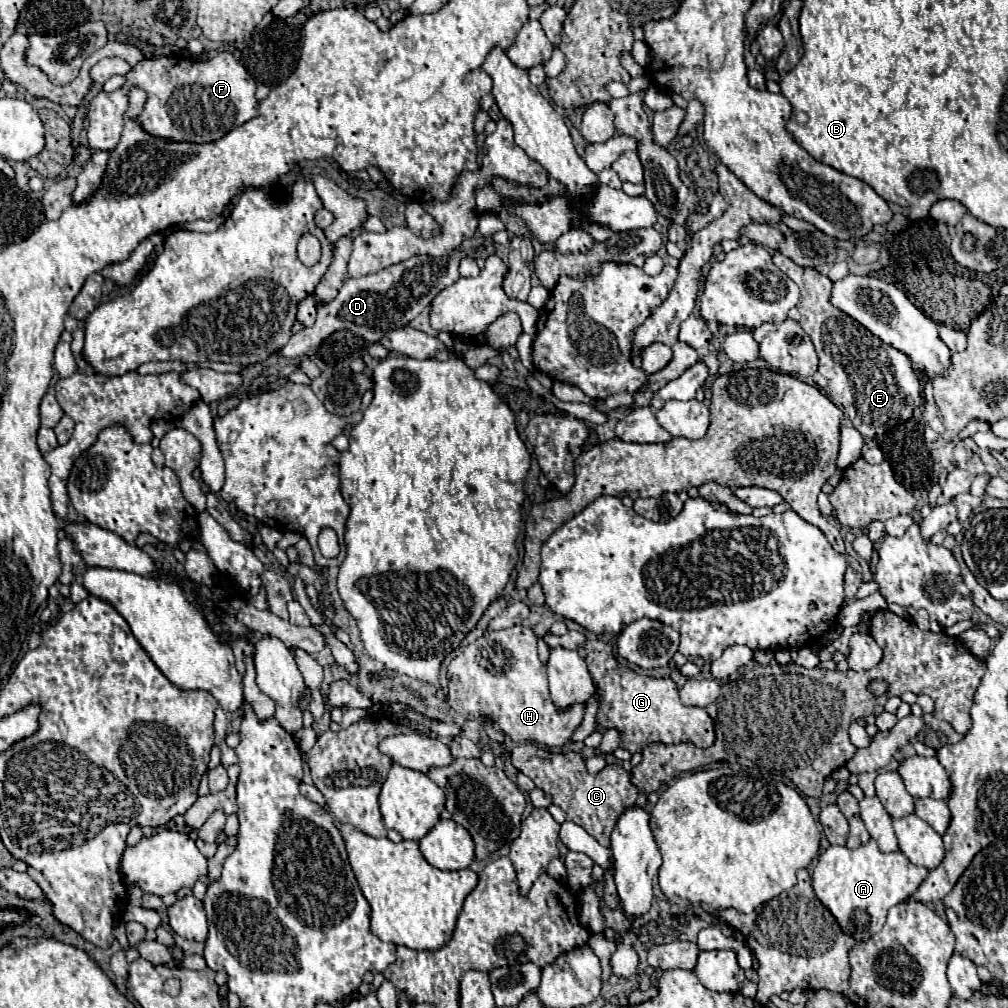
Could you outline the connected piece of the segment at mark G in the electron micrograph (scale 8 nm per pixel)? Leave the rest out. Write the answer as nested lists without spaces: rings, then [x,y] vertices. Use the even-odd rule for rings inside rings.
[[[602,640],[586,642],[586,664],[596,686],[598,714],[596,724],[604,730],[616,728],[622,736],[620,748],[630,754],[642,752],[648,744],[680,744],[690,742],[698,748],[708,748],[714,744],[714,722],[704,708],[684,706],[678,696],[678,686],[670,678],[642,676],[628,666],[618,664],[612,654],[612,646]]]

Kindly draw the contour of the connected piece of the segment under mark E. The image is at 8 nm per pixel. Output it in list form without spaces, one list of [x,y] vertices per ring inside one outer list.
[[[774,252],[772,260],[800,286],[802,298],[796,306],[802,316],[800,326],[816,346],[820,358],[818,372],[828,380],[830,400],[844,412],[846,418],[850,418],[854,428],[864,438],[874,438],[912,418],[912,412],[922,406],[922,384],[912,368],[912,360],[904,352],[886,346],[862,324],[834,308],[830,304],[832,282],[826,276],[818,274],[814,268],[796,266],[780,252]]]

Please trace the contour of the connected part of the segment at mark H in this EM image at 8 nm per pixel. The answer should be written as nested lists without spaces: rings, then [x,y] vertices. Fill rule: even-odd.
[[[514,626],[506,630],[498,630],[496,634],[484,634],[476,642],[468,644],[460,654],[456,654],[448,664],[448,704],[468,720],[474,720],[482,714],[490,716],[494,724],[510,736],[514,742],[538,742],[548,748],[564,746],[570,742],[572,732],[580,726],[584,716],[584,706],[576,704],[568,708],[568,712],[556,712],[546,680],[546,668],[538,660],[536,650],[538,638],[528,626]]]

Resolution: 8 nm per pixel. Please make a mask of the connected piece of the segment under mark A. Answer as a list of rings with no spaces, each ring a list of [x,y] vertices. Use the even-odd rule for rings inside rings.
[[[870,840],[856,850],[830,846],[824,854],[820,854],[812,874],[812,888],[846,934],[856,940],[868,940],[884,926],[888,910],[908,900],[926,876],[928,870],[924,866],[914,866],[900,850],[886,854],[874,840]]]

